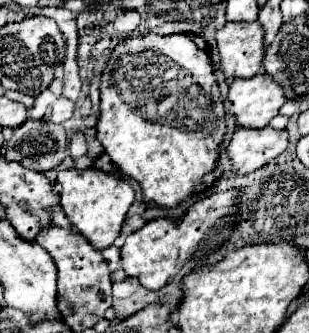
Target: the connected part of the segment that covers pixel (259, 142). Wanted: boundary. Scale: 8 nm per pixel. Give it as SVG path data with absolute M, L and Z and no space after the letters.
M272 127L236 129L228 147L230 161L238 177L264 167L288 147L288 133Z

